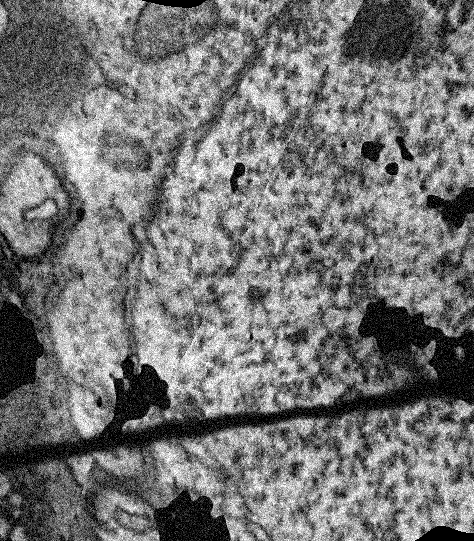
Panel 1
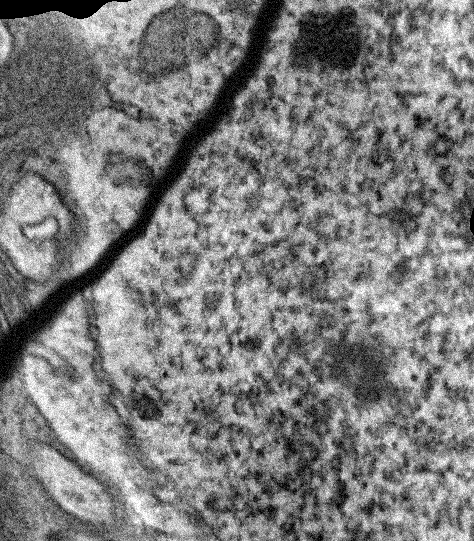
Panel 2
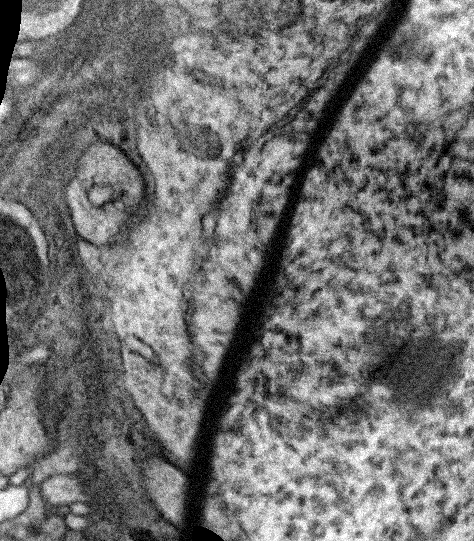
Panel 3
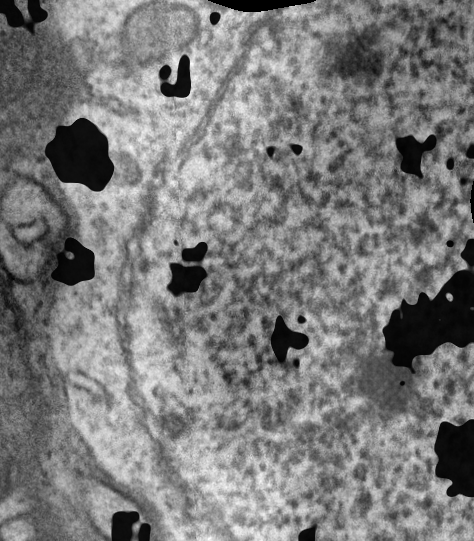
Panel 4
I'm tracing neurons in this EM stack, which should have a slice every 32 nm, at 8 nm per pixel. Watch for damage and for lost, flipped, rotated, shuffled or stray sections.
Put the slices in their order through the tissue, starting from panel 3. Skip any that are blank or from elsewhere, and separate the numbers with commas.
3, 4, 2, 1

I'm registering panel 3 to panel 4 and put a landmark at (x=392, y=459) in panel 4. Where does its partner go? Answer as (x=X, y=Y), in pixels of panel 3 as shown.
(x=411, y=454)

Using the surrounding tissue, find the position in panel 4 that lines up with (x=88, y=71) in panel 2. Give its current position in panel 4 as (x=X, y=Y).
(x=63, y=64)

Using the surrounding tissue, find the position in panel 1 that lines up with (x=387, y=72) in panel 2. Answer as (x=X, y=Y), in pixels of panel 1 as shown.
(x=437, y=62)

